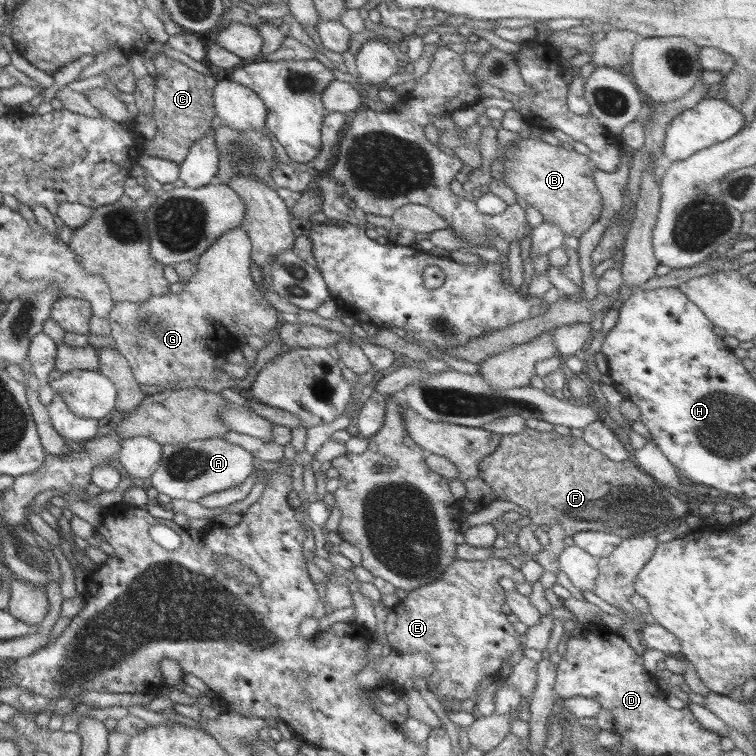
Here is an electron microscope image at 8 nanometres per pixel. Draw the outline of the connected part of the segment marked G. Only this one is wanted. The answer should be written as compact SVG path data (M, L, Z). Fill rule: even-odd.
M241 225L225 232L208 250L202 253L198 258L197 271L189 278L184 285L184 289L181 294L173 294L168 292L167 294L161 294L160 296L152 296L147 301L141 303L124 301L113 305L112 310L108 313L107 319L111 328L110 336L114 339L114 346L116 350L128 361L134 378L140 384L147 384L148 386L164 386L172 382L180 382L181 380L190 381L192 385L201 384L204 386L215 386L215 376L218 372L222 372L222 367L215 366L216 358L224 357L227 352L240 348L242 344L238 338L242 336L264 336L269 332L272 332L275 328L281 325L280 313L264 298L264 295L258 290L258 287L254 283L252 276L250 275L250 263L251 263L251 240L247 235L247 232L241 227Z

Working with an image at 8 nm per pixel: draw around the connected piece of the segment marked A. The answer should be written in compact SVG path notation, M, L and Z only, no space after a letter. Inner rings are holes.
M218 438L164 445L160 465L150 478L151 487L159 493L170 496L173 503L182 500L198 502L210 494L240 486L255 470L253 458L254 456L243 447Z

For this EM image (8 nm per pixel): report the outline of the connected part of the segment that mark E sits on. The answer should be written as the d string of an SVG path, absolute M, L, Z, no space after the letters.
M488 557L484 560L454 559L439 579L430 584L411 589L406 598L400 600L393 606L392 614L386 616L385 632L389 646L401 652L425 652L432 659L432 676L428 676L429 690L441 701L449 698L449 702L462 702L473 700L477 702L481 694L480 682L488 676L497 677L498 671L504 662L508 662L518 648L523 650L535 648L546 650L548 639L552 632L552 620L542 620L538 623L538 630L528 629L525 634L519 634L508 621L502 611L506 602L505 590L501 587L499 580L502 577L511 578L517 586L517 591L527 596L532 592L532 583L529 583L520 569L515 569L508 561L500 557Z

